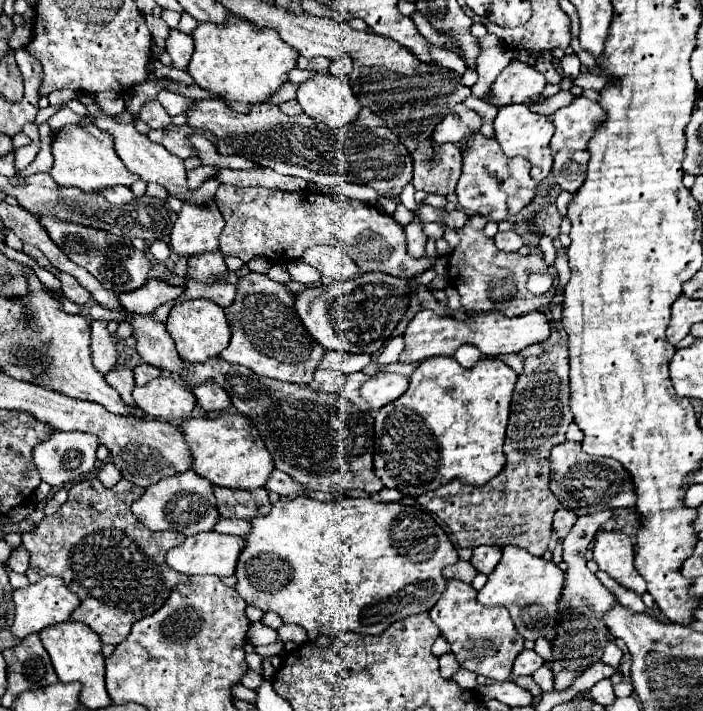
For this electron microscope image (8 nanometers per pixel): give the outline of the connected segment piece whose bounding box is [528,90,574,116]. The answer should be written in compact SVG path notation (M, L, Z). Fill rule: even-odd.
M560 90L558 94L546 98L544 102L530 100L530 102L528 102L528 108L530 108L534 114L546 114L546 116L550 116L550 114L554 114L554 110L570 104L572 100L574 100L574 96L572 96L568 90Z

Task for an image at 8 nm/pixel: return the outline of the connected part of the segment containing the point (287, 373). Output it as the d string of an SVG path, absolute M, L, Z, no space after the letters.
M250 272L240 278L232 306L224 308L232 340L230 346L220 352L220 358L230 364L248 366L258 376L310 384L314 370L324 356L324 348L308 334L298 314L294 312L294 298L296 292L288 290L286 284L270 280L266 274Z

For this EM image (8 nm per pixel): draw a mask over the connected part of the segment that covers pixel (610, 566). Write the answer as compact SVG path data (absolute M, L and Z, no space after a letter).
M600 530L594 538L592 552L600 570L640 596L646 592L646 580L634 568L634 544L624 532Z

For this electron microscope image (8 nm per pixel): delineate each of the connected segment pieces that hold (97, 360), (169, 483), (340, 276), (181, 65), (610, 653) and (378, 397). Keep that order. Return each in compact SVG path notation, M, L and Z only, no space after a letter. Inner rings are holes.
M92 320L90 330L92 330L92 358L94 358L94 366L102 372L108 374L114 366L116 366L116 344L114 344L114 336L106 330L104 320Z
M192 470L168 476L158 484L148 486L142 498L132 504L132 512L148 530L176 530L186 536L208 532L220 520L216 498L212 492L212 482L194 474Z
M314 246L302 256L302 260L332 280L352 280L360 274L360 268L352 258L334 246Z
M170 30L170 38L166 40L166 52L172 58L172 66L178 70L186 70L190 56L194 50L194 40L192 36L180 32L180 30Z
M608 644L608 646L606 646L606 652L604 652L604 656L602 656L602 662L608 664L608 666L612 666L612 668L618 668L620 658L622 658L622 650L620 650L616 644Z
M378 374L378 378L370 378L360 388L360 396L368 400L368 404L374 410L380 410L382 406L394 402L408 390L408 376L400 374Z

